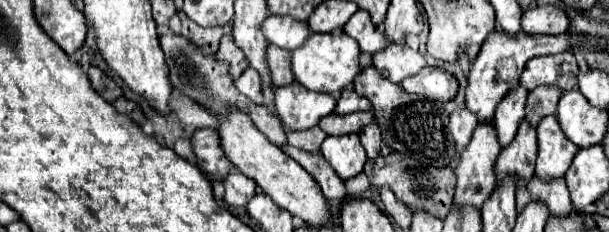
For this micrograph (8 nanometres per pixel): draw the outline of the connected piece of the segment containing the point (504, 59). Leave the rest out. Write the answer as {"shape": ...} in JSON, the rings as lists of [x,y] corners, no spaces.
{"shape":[[[490,33],[476,57],[476,61],[470,65],[470,77],[468,77],[468,89],[466,89],[466,109],[470,109],[480,123],[490,123],[496,111],[496,105],[518,87],[520,73],[524,65],[534,57],[544,55],[556,55],[566,51],[572,45],[572,37],[568,33],[556,35],[556,37],[528,37],[526,33],[518,33],[516,37],[508,37],[506,33]]]}

